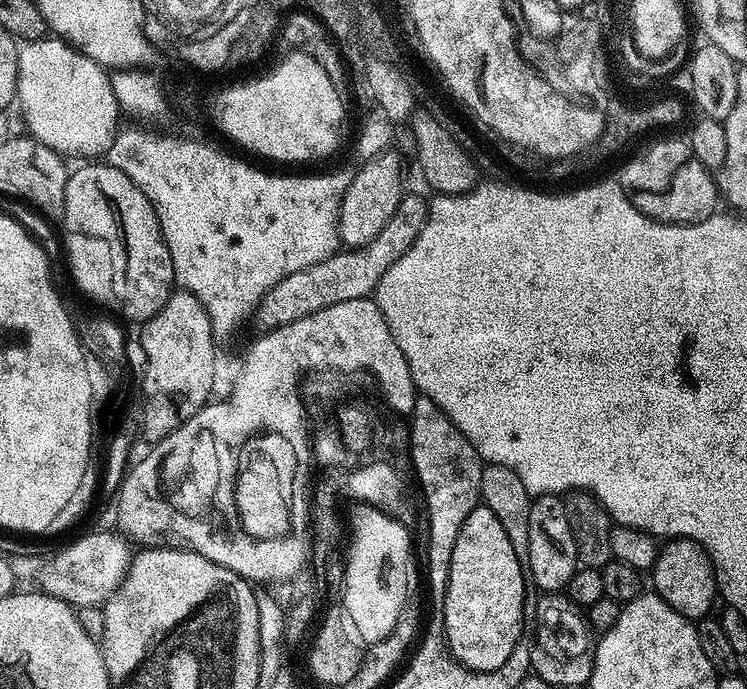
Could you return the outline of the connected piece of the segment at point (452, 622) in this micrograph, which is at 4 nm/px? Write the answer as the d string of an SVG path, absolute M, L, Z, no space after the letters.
M483 506L470 510L466 522L462 522L462 530L458 530L458 542L454 542L444 589L444 639L448 642L449 652L459 664L465 664L476 672L498 670L504 665L506 658L510 658L516 645L521 643L520 627L525 627L526 624L523 569L518 566L518 554L514 554L514 545L506 535L502 522L498 522L498 517L494 515L494 510Z

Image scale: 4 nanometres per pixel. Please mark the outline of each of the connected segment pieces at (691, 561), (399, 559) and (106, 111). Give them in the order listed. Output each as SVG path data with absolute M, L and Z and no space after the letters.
M672 538L659 549L656 563L650 569L651 587L670 607L687 620L699 622L709 615L712 603L717 603L718 589L712 559L698 542L687 538Z
M368 504L351 505L352 513L347 513L346 528L350 535L346 540L346 552L348 548L348 561L344 564L344 600L342 606L346 614L354 622L354 627L358 629L358 634L362 634L365 645L374 642L382 642L390 630L398 622L402 614L402 606L410 599L408 583L412 580L412 536L405 525L399 524L393 516L382 514L377 508L372 508Z
M59 38L25 43L19 54L16 100L28 123L27 131L65 158L103 157L116 137L116 123L122 119L112 81L104 65L86 58L86 54Z

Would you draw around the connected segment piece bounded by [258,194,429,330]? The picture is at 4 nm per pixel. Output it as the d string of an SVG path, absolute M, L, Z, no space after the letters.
M405 195L400 201L398 210L386 222L386 226L369 244L363 248L351 250L338 250L330 258L318 262L309 268L291 272L286 279L280 281L275 287L268 289L258 309L258 317L265 325L265 329L279 328L281 324L289 324L298 318L306 318L326 306L334 306L338 302L350 302L354 298L368 298L375 293L378 282L386 270L418 238L428 220L429 201L420 196Z

